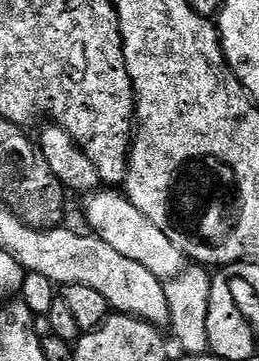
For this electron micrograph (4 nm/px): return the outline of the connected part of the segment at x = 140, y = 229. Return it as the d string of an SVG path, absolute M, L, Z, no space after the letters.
M117 191L101 192L94 192L86 200L90 201L83 205L88 228L127 259L133 259L140 266L147 267L152 275L160 279L178 277L187 265L187 258L179 251L179 247L175 247L175 243L171 243L171 239L167 239L167 235L163 235L163 231L159 231L159 227L155 227L151 219L147 219L147 215L133 206L128 197Z

